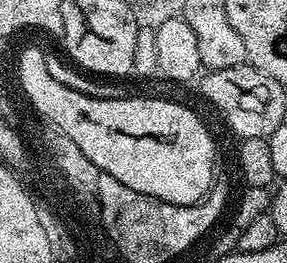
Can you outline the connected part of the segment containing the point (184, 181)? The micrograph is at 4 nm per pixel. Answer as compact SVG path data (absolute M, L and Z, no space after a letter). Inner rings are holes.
M23 51L19 55L19 72L17 79L22 81L24 85L31 91L31 100L40 107L51 119L55 119L55 124L63 127L63 132L73 137L73 141L77 144L78 149L96 166L96 168L109 177L117 177L117 181L121 181L121 185L129 185L129 189L137 189L137 193L145 193L154 199L160 199L166 203L173 205L185 205L192 207L194 203L202 202L204 196L209 192L211 184L216 182L215 175L215 143L211 140L211 135L207 132L207 127L190 111L187 107L182 107L179 101L169 98L148 98L130 97L124 99L94 99L93 96L86 96L85 93L79 93L76 89L67 88L65 85L57 81L56 78L49 75L49 70L43 65L43 51Z

